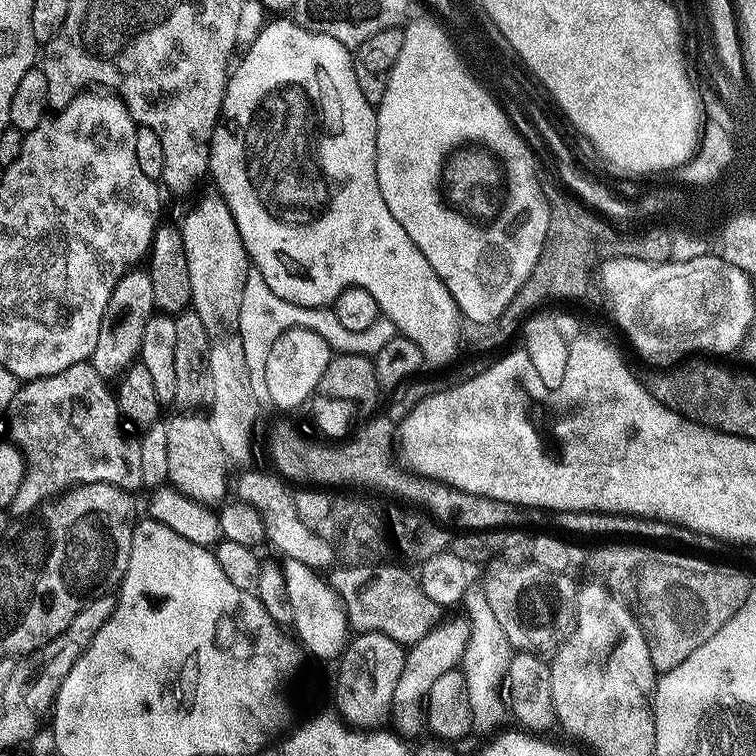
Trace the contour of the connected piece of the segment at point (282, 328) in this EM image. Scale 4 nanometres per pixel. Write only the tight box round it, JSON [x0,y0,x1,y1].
[238,267,398,376]

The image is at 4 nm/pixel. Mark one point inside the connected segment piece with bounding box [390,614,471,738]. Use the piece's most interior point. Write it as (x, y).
(441, 651)

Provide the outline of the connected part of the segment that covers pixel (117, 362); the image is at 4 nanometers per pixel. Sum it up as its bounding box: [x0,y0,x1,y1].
[90,270,154,382]

